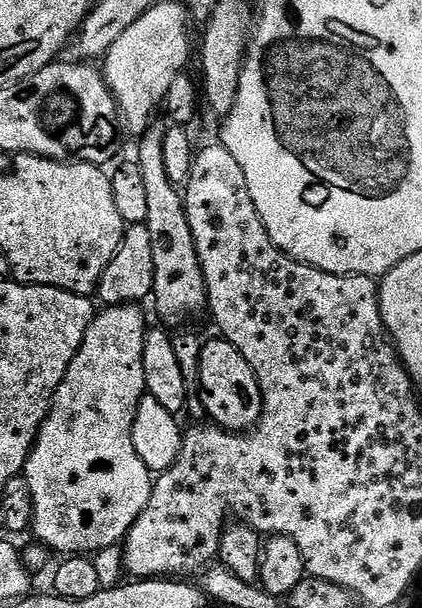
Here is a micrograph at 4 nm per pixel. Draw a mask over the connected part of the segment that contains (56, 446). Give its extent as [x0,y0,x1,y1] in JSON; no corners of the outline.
[24,305,154,557]

